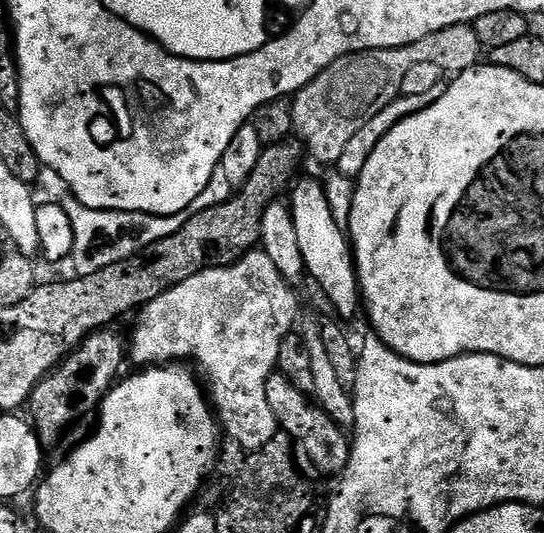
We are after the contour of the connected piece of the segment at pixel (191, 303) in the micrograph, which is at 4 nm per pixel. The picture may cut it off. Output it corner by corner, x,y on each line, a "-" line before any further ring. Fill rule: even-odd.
264,251
247,253
234,265
191,275
191,279
183,279
183,283
171,287
140,310
141,318
133,329
133,341
131,337
131,361
137,367
156,367
162,363
185,363
188,357
193,357
192,364
203,377
205,372
207,393
224,432
228,436
230,433
248,451
262,449
279,431
275,415
267,403
267,379
277,369
279,343
283,343
298,324
301,301
293,289
296,288
286,281
279,267
275,267

